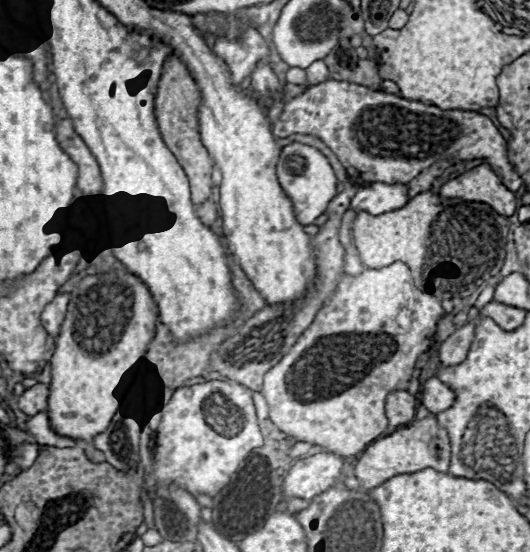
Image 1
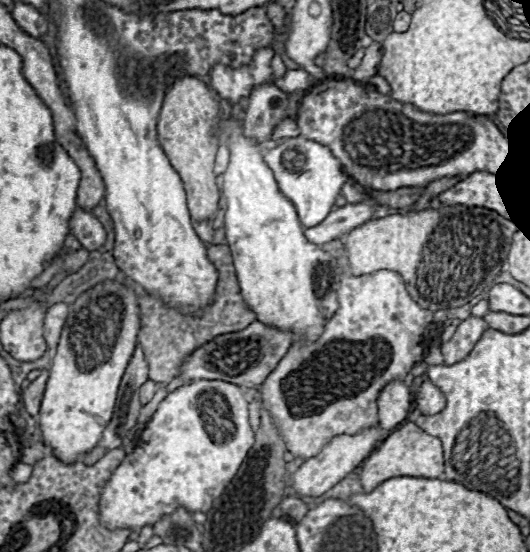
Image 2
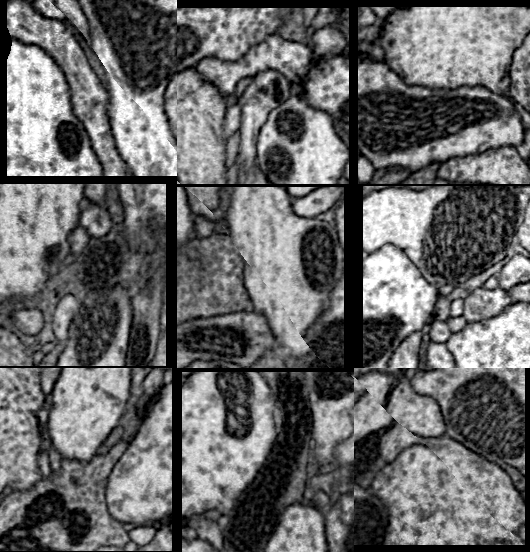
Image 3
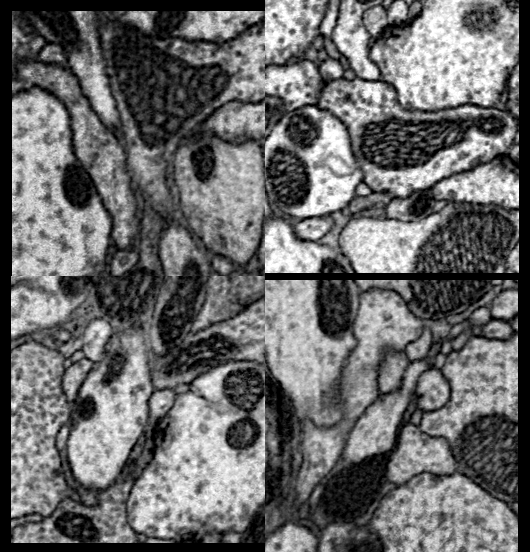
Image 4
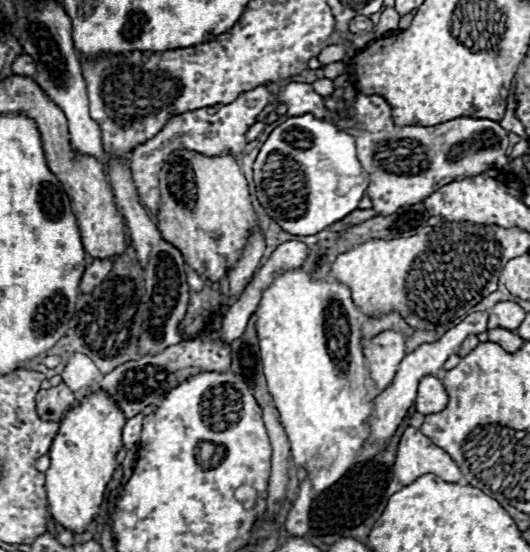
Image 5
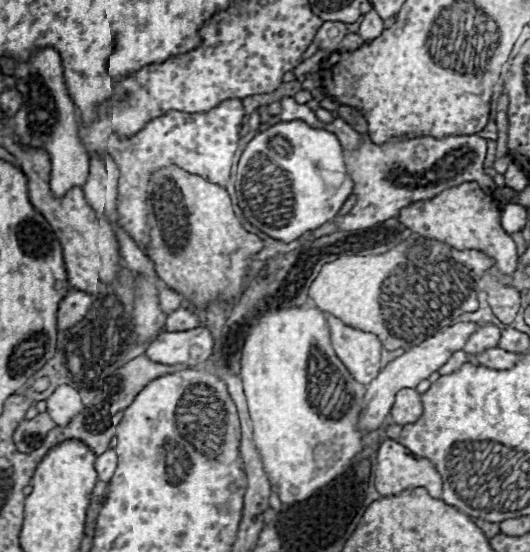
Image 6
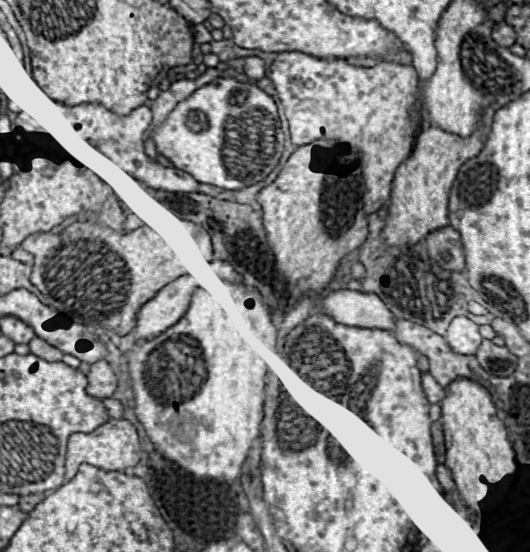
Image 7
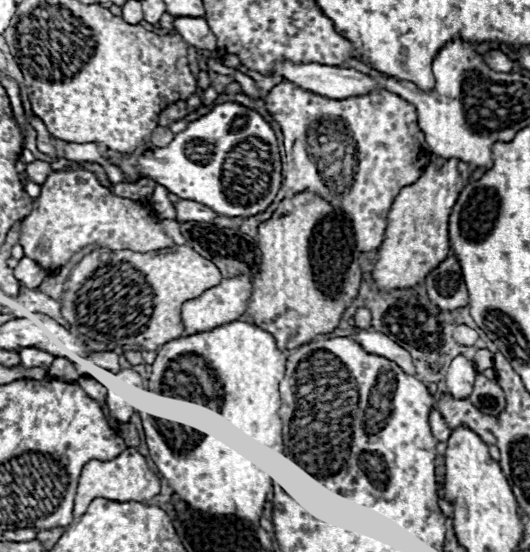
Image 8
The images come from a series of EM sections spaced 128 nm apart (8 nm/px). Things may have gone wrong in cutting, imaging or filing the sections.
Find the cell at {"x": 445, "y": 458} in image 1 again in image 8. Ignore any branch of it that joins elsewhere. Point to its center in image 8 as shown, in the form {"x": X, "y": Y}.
{"x": 126, "y": 478}

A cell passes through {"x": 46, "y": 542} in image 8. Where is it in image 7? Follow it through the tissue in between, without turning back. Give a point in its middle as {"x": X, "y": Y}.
{"x": 28, "y": 502}

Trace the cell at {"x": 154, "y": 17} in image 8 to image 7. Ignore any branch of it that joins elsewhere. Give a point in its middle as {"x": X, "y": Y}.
{"x": 271, "y": 0}

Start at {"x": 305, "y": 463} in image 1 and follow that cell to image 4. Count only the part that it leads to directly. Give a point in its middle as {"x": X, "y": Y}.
{"x": 375, "y": 434}

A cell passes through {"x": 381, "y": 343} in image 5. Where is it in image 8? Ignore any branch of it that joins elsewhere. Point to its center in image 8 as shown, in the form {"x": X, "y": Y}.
{"x": 218, "y": 305}

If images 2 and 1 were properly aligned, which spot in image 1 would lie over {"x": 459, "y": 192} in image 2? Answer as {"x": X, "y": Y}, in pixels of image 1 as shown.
{"x": 459, "y": 190}

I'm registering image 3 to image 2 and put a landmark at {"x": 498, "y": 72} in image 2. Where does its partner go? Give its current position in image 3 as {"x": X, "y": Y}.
{"x": 504, "y": 41}

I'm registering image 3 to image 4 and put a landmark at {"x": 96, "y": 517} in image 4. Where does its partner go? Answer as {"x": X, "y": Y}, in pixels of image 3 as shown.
{"x": 72, "y": 507}

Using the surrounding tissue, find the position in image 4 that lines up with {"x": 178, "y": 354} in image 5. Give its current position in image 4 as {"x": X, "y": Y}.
{"x": 200, "y": 334}

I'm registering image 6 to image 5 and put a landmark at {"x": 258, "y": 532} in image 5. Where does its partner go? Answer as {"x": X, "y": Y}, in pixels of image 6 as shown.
{"x": 236, "y": 539}

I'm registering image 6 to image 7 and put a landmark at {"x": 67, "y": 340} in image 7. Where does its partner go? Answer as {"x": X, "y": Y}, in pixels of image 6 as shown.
{"x": 432, "y": 361}

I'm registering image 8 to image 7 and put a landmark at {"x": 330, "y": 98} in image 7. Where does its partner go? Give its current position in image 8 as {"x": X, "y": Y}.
{"x": 329, "y": 126}

